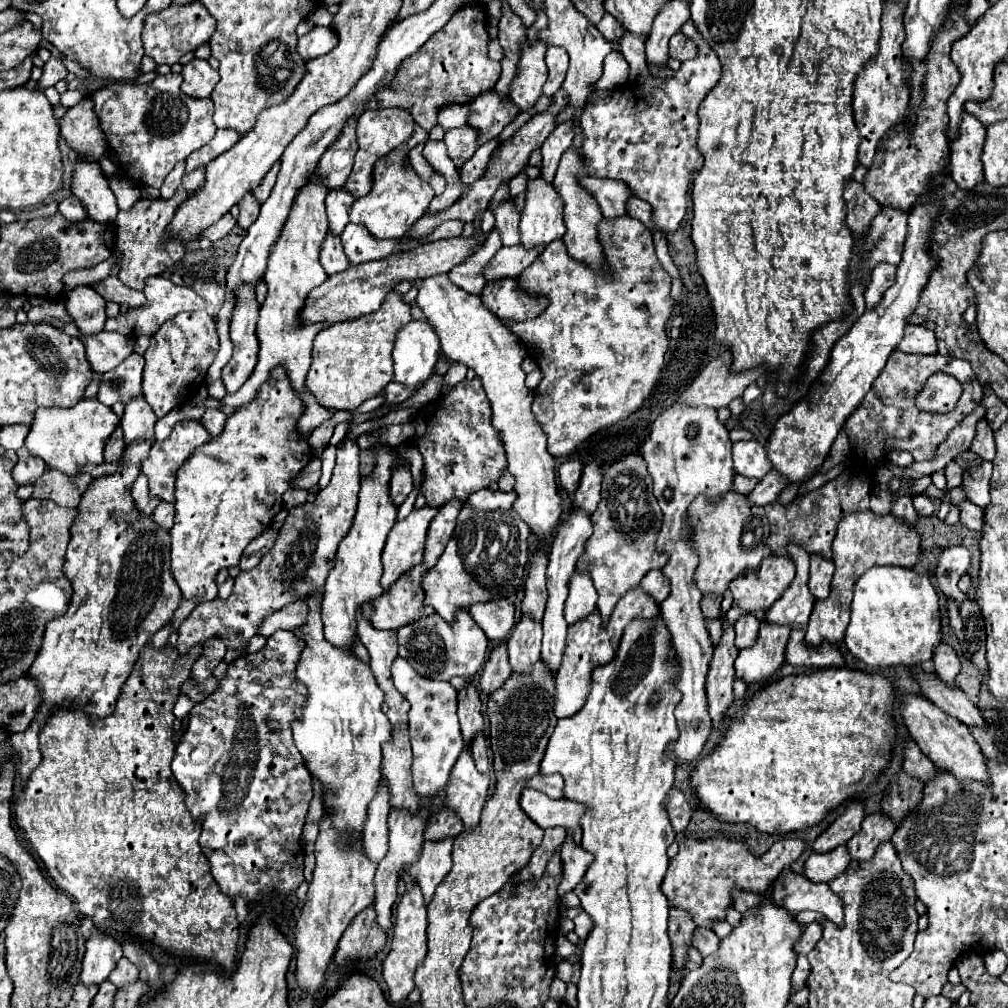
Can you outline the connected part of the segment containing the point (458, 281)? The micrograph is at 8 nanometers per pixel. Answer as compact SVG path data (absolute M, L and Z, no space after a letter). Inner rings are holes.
M493 229L487 235L487 241L483 245L483 249L479 249L477 253L473 253L465 263L455 265L447 277L451 283L455 283L457 287L465 289L467 293L475 293L479 295L485 287L483 281L483 267L489 263L489 259L501 249L501 237L499 237L499 229Z

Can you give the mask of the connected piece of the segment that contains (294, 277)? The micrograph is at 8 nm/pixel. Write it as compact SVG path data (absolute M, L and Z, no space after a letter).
M311 177L309 183L301 189L299 197L295 199L295 205L291 207L289 219L281 231L279 243L271 251L267 273L263 277L269 291L267 291L267 297L265 297L265 303L259 311L259 321L257 321L259 363L253 369L247 383L237 393L225 395L221 399L221 409L227 405L235 407L235 409L249 405L251 401L255 401L261 385L271 377L271 371L275 367L283 367L287 371L291 385L297 391L299 399L305 403L305 409L303 409L301 417L297 419L297 433L301 439L307 439L317 425L333 419L333 415L335 415L331 409L319 405L317 399L305 387L305 375L307 375L309 359L311 359L311 343L313 343L315 335L327 327L327 323L303 323L301 321L301 313L303 313L303 305L307 301L307 295L311 293L311 289L315 289L323 281L327 281L327 273L319 263L321 243L325 241L327 231L329 231L327 229L327 215L323 209L325 197L327 197L327 189L323 189L323 185L319 185Z

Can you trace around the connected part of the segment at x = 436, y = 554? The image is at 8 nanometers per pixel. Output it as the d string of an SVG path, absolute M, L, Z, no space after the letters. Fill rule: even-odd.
M449 501L447 505L443 505L439 509L437 517L431 521L429 531L427 531L427 541L425 541L425 557L423 557L423 565L427 569L431 569L435 565L435 561L441 557L447 541L451 539L451 533L455 529L455 521L457 521L461 507L463 507L461 501Z

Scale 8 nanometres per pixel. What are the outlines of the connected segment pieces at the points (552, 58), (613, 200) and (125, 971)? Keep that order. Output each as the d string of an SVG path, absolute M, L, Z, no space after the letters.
M547 47L547 55L545 55L545 63L549 67L549 79L543 85L543 93L545 95L555 95L567 75L567 67L569 67L569 57L567 51L563 47Z
M585 177L581 179L581 183L593 193L605 219L627 215L627 201L633 197L627 183L615 179L599 179L599 177Z
M121 957L119 963L117 963L117 967L109 975L109 981L115 987L125 987L129 983L135 983L137 979L139 979L139 969L127 957Z

